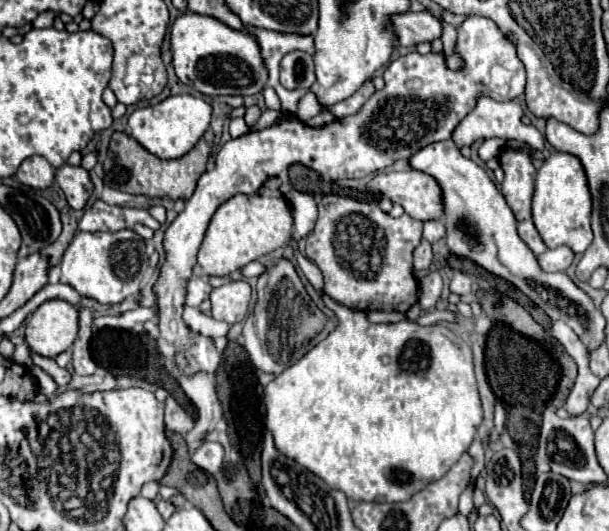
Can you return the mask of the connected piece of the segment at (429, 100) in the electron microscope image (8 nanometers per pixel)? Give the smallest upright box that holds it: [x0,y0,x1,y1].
[155,17,525,373]

